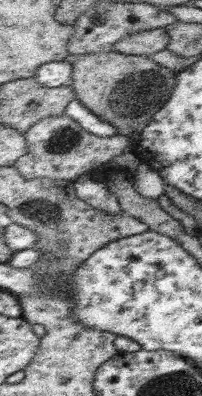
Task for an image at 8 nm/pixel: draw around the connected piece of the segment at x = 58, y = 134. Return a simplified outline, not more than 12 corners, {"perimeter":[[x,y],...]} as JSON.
{"perimeter":[[67,114],[27,134],[37,176],[75,181],[131,138],[100,138]]}

